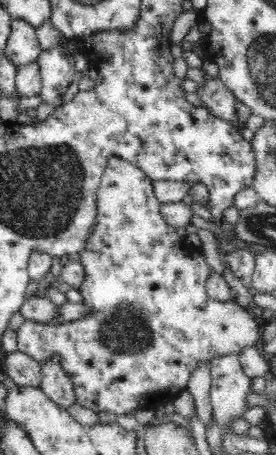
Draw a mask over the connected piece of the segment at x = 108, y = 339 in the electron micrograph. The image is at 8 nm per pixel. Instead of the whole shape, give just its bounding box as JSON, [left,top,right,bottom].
[16,157,259,415]

